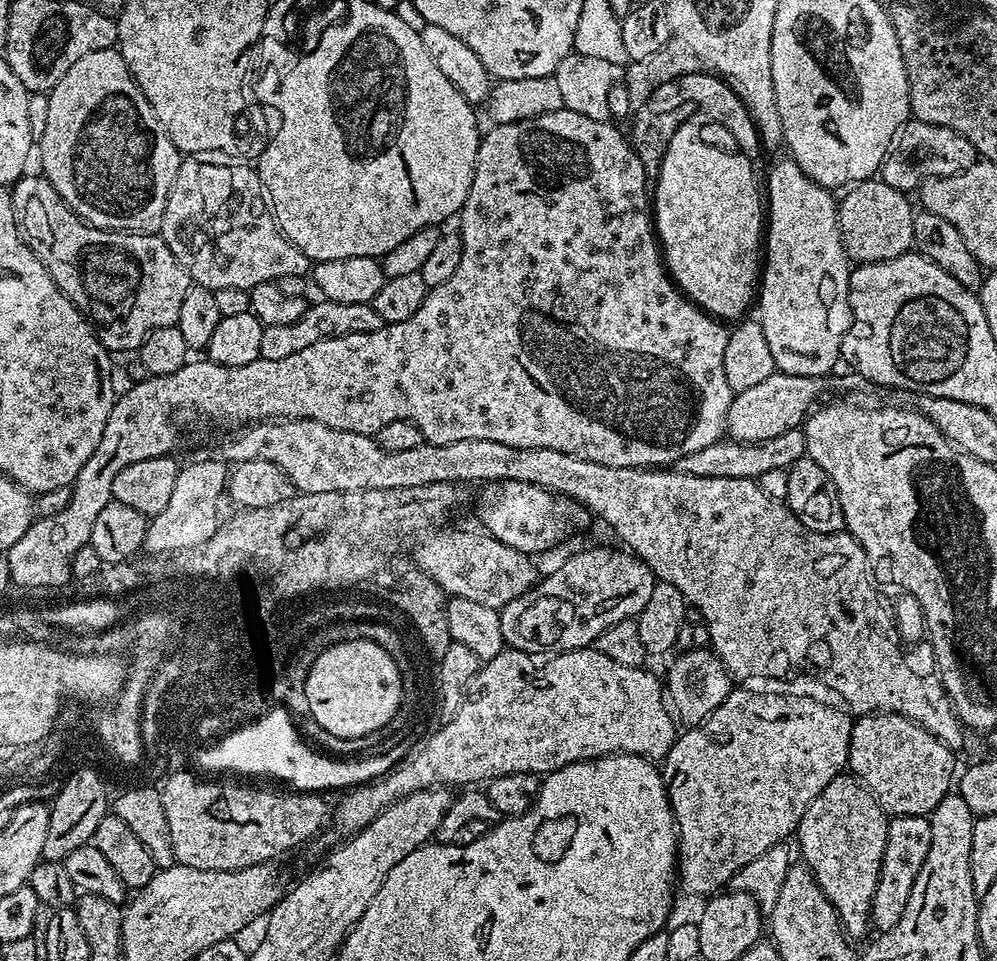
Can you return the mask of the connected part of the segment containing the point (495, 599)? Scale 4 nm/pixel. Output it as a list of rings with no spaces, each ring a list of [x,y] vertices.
[[[436,530],[425,535],[414,549],[414,564],[420,567],[426,575],[436,581],[449,596],[458,598],[470,598],[470,602],[478,602],[481,606],[490,606],[494,609],[505,608],[514,598],[518,598],[524,592],[529,592],[537,583],[536,568],[531,564],[529,557],[523,552],[514,550],[494,537],[483,540],[483,531],[475,532],[444,532],[448,530]]]

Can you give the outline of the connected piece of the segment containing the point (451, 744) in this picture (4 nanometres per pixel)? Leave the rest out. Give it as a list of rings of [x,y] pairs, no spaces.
[[[595,646],[557,652],[544,659],[531,652],[505,647],[494,658],[481,663],[454,718],[443,721],[432,732],[433,736],[421,746],[420,752],[413,751],[394,770],[371,783],[350,787],[341,795],[344,797],[337,802],[336,808],[334,804],[334,815],[330,820],[333,834],[340,836],[336,838],[347,838],[361,832],[374,818],[378,818],[382,810],[423,788],[452,784],[480,786],[502,774],[547,774],[574,762],[597,760],[614,752],[659,761],[668,753],[670,746],[674,746],[678,724],[666,703],[666,692],[661,681],[659,684],[650,673],[644,671],[643,667],[622,666],[622,662],[606,658],[606,654],[599,652]]]

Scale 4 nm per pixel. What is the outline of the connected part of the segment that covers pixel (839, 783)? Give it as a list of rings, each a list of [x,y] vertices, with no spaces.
[[[841,774],[834,777],[830,786],[826,786],[826,790],[822,790],[818,798],[810,802],[810,806],[806,806],[806,814],[802,814],[802,822],[794,833],[795,839],[800,839],[800,852],[804,855],[803,863],[812,871],[812,877],[818,882],[826,898],[830,898],[845,933],[852,938],[870,932],[872,899],[878,886],[882,854],[886,850],[889,819],[884,807],[855,776]]]

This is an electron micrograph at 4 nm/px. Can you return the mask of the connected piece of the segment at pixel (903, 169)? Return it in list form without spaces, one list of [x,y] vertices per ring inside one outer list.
[[[909,118],[896,131],[896,137],[893,138],[884,161],[880,164],[878,176],[899,192],[908,194],[911,193],[911,188],[912,191],[919,189],[926,180],[958,174],[974,167],[977,163],[976,147],[970,142],[970,138],[962,138],[958,130]]]

